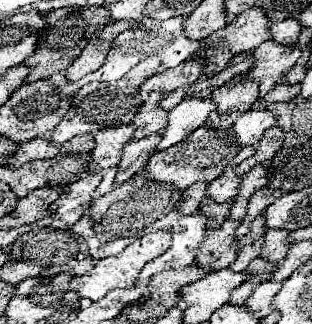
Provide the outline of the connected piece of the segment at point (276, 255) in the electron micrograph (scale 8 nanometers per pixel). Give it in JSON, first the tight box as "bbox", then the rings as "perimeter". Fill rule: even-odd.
{"bbox":[262,230,290,262],"perimeter":[[[268,230],[264,234],[264,248],[262,248],[262,258],[270,262],[280,262],[286,258],[290,242],[288,242],[288,230]]]}

